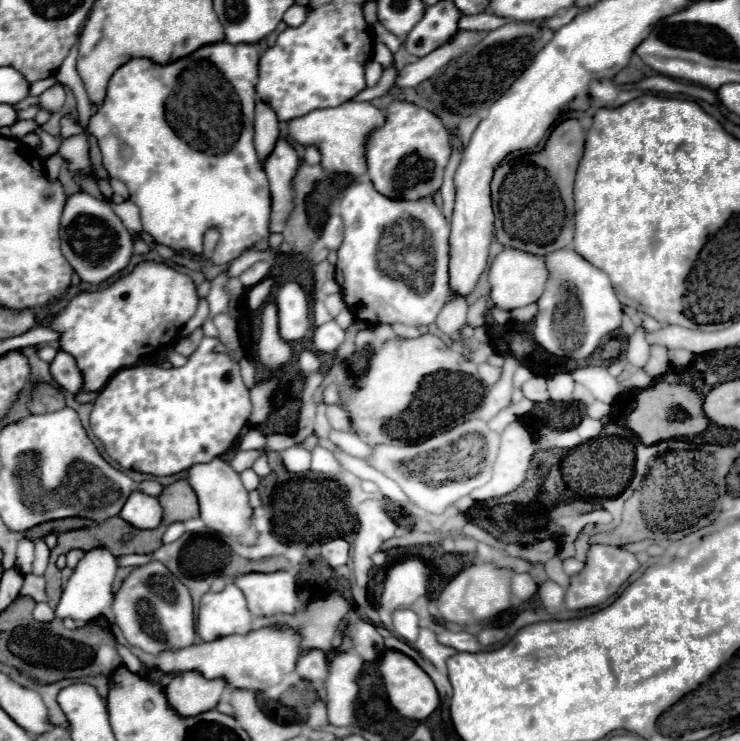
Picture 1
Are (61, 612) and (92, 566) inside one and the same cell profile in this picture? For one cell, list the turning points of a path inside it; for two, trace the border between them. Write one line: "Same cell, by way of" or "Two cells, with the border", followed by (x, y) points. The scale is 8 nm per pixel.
Same cell, by way of (79, 589)

